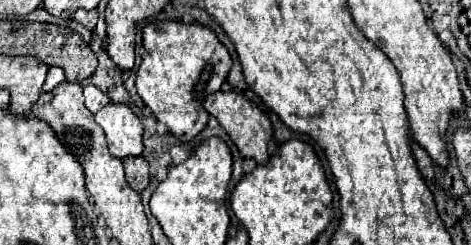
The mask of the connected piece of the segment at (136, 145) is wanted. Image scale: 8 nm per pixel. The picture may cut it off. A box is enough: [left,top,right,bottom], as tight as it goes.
[96,102,142,156]

